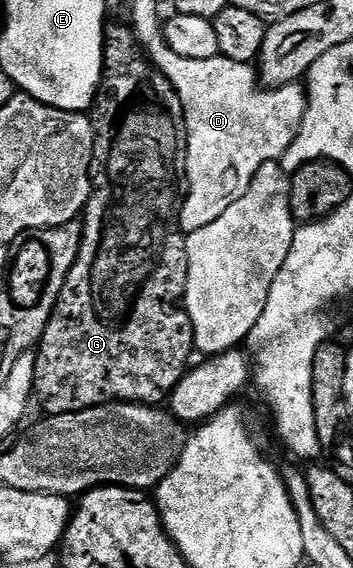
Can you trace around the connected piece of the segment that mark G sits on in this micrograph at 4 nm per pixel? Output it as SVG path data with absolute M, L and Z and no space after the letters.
M107 26L102 62L102 92L92 108L92 190L84 212L80 253L36 348L34 395L46 415L76 413L115 401L165 404L191 366L190 354L196 351L192 321L184 306L188 281L186 235L178 220L186 174L184 109L170 82L144 57L129 26Z

